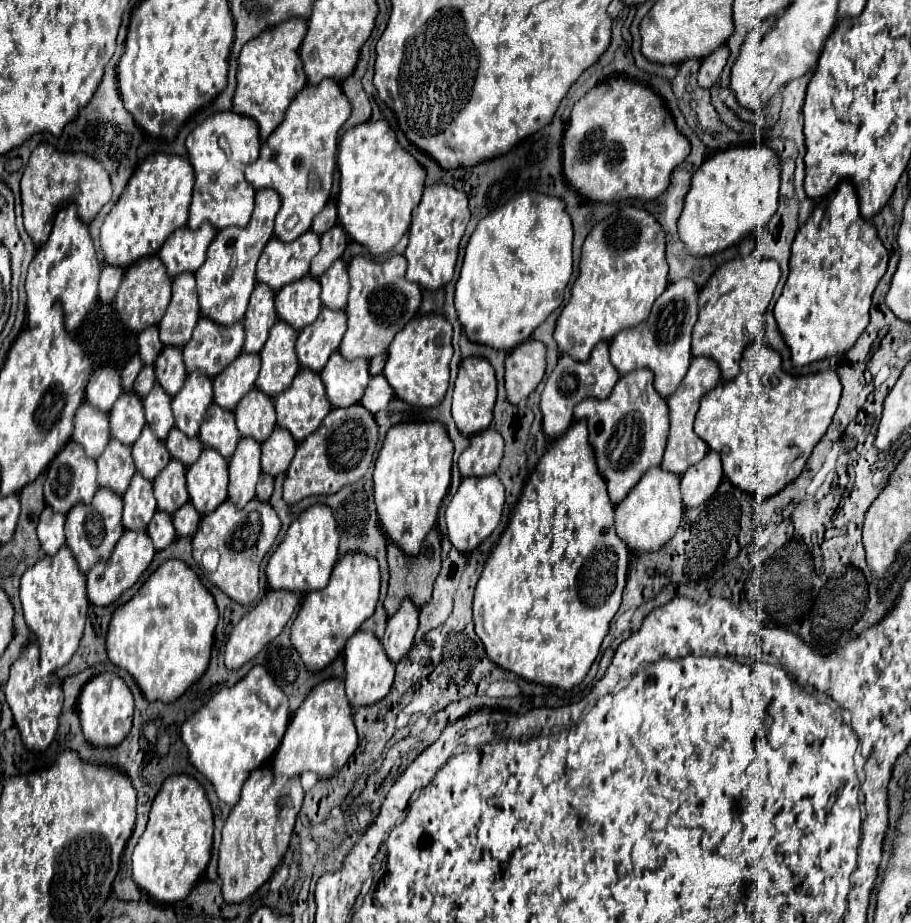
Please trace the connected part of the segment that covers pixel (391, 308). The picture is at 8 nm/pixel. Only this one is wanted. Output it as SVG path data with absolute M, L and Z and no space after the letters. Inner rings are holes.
M355 256L349 262L349 304L347 312L347 332L339 346L339 352L345 360L367 358L371 360L377 354L387 352L395 334L415 316L421 294L419 286L405 280L407 260L405 256L391 256L385 262L373 262L365 256Z

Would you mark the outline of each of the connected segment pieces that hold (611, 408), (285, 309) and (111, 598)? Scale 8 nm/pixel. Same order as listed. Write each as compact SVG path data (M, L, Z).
M647 368L623 374L605 400L585 398L575 406L575 420L587 420L589 446L593 448L599 474L607 482L609 498L619 504L641 476L661 464L667 432L669 410L665 400L653 388L653 372Z
M305 276L297 282L285 284L275 296L275 310L279 318L295 330L303 330L321 312L321 286L315 278Z
M125 530L125 534L121 536L119 544L115 546L113 554L109 560L101 560L99 564L95 564L89 574L87 574L87 598L93 606L109 606L111 602L115 602L127 588L131 588L139 576L147 570L147 566L151 564L155 556L155 548L151 544L151 538L147 536L147 532L143 530Z

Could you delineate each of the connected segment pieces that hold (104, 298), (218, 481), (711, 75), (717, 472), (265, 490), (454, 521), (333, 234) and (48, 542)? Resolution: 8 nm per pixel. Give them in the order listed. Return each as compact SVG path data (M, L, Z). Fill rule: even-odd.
M105 266L101 272L101 278L99 278L99 300L105 304L113 302L121 280L123 280L123 268Z
M205 448L199 460L187 468L189 502L199 514L213 512L227 500L227 460L213 448Z
M719 46L715 52L711 52L707 58L701 60L701 68L699 68L699 76L697 76L701 88L711 88L719 80L719 74L721 74L727 58L729 58L729 48Z
M707 452L707 456L699 464L691 466L681 476L681 494L685 508L695 508L703 504L717 490L721 478L723 478L723 468L719 454Z
M261 474L259 476L259 482L257 482L257 498L267 502L273 494L273 478L267 476L267 474Z
M495 474L481 476L481 478L463 478L459 490L455 492L455 496L445 512L447 534L449 534L451 544L455 548L459 548L459 552L463 552L463 554L473 552L497 528L497 524L501 520L503 504L505 504L503 484Z
M339 224L335 228L327 230L325 234L321 234L321 250L311 260L309 274L315 276L315 278L319 278L335 260L341 258L345 246L347 246L347 234L343 232L343 228Z
M45 506L45 510L39 516L39 524L37 524L37 534L39 534L41 548L45 550L45 554L53 556L65 544L63 524L65 524L65 516Z

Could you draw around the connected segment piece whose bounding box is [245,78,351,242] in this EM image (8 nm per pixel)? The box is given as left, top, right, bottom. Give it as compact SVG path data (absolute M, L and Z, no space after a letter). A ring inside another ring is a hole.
M327 78L319 86L307 84L289 104L279 128L261 144L259 158L245 168L245 178L255 190L273 188L283 200L273 230L281 242L291 242L307 232L315 214L327 204L335 170L337 132L349 114L351 104L335 80Z

